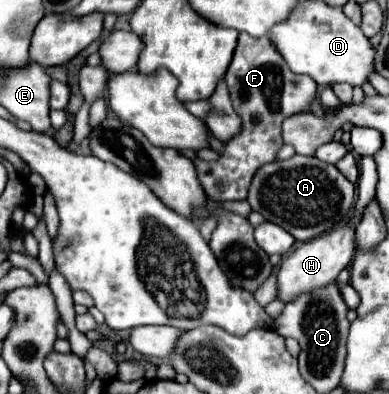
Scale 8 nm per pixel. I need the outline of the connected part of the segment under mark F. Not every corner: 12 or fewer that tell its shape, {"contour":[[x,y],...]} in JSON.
{"contour":[[240,33],[224,79],[242,131],[194,165],[208,197],[242,201],[276,161],[314,79]]}

